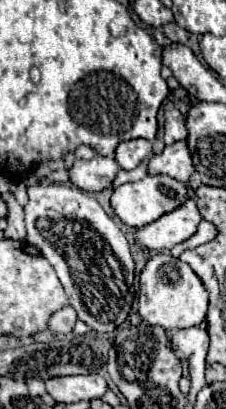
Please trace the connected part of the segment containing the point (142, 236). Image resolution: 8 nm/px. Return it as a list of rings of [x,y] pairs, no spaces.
[[[187,184],[187,200],[181,204],[181,208],[175,208],[173,212],[163,214],[155,222],[139,228],[135,232],[137,242],[143,248],[153,250],[171,250],[175,244],[185,242],[197,232],[201,218],[201,212],[197,208],[197,194]]]

